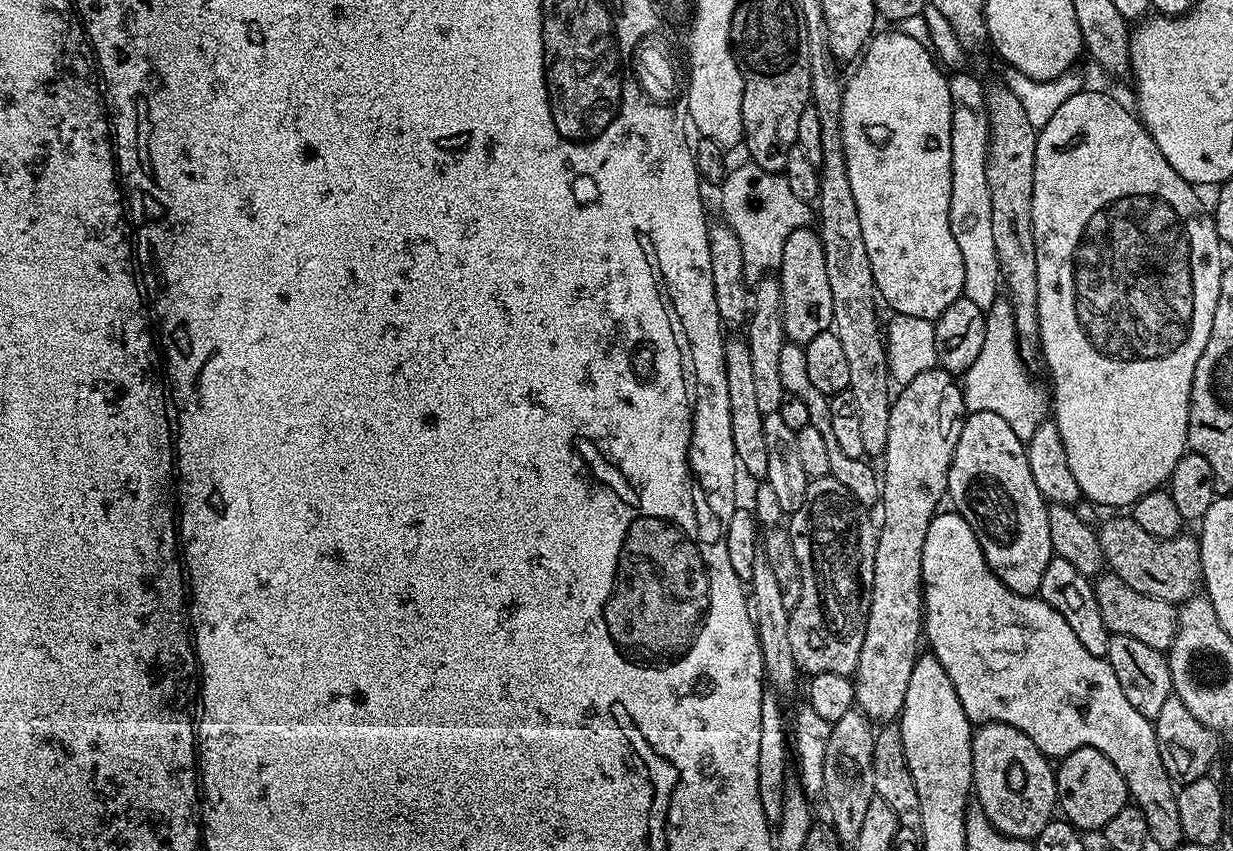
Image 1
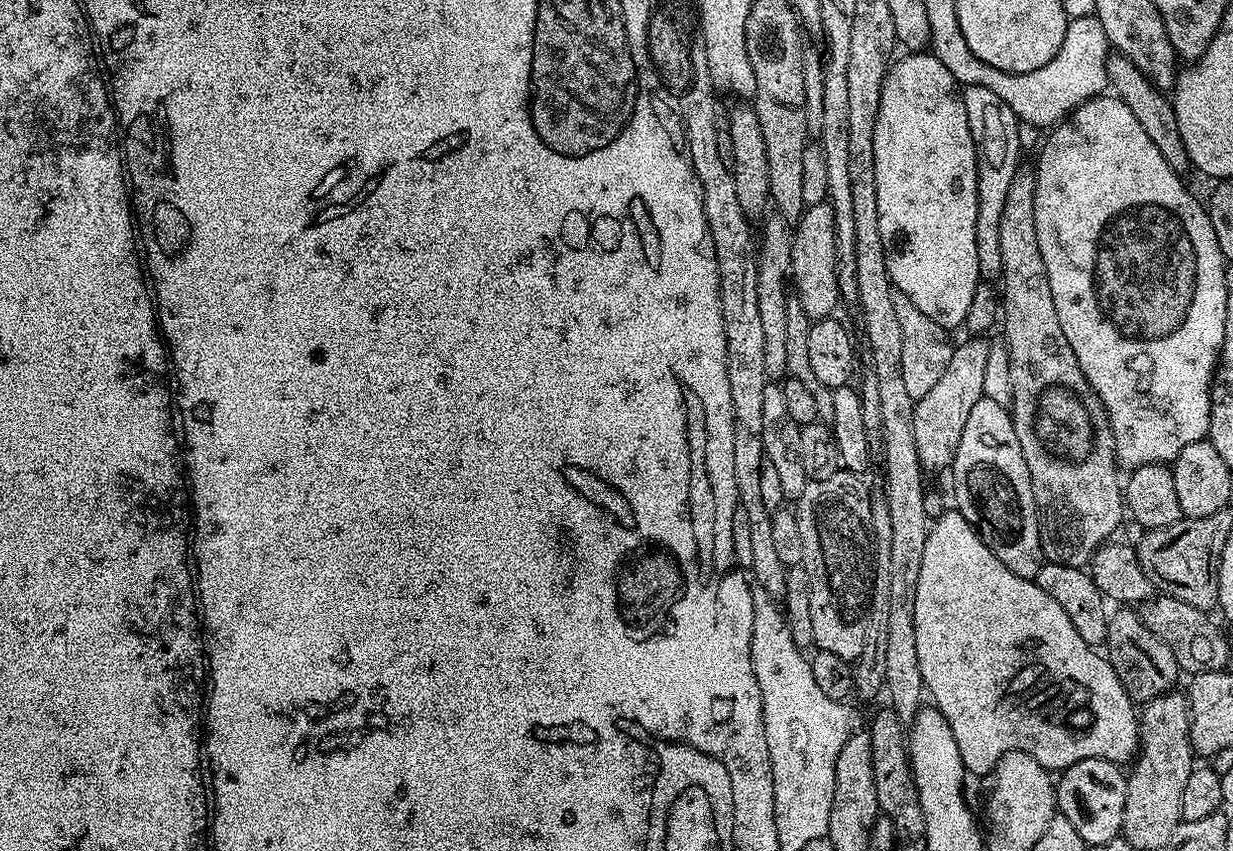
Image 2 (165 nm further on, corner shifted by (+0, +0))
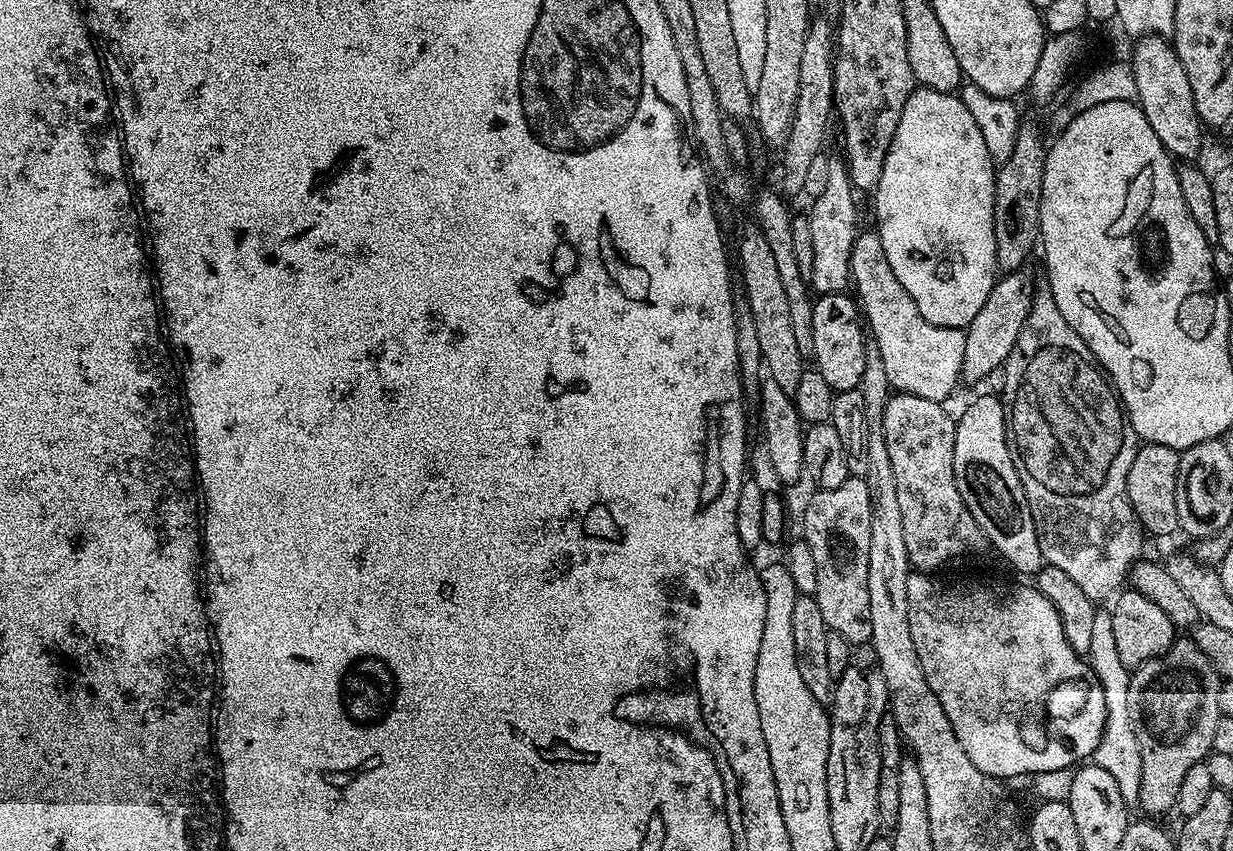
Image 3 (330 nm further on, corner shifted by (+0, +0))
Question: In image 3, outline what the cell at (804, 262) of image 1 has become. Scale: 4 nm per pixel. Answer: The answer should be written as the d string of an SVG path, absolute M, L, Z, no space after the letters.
M840 158L830 159L826 190L822 190L822 194L818 194L811 201L812 212L807 213L810 234L814 241L814 270L810 284L817 293L843 292L849 287L852 279L850 250L858 235L855 195L857 196L857 193L852 187L845 161Z

